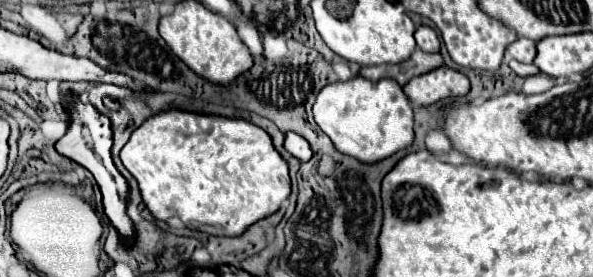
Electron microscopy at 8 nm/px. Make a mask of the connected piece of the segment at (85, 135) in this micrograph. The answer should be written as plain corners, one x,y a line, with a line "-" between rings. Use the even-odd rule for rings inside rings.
69,94
69,100
63,106
63,110
67,114
67,132
57,140
55,150
61,156
71,158
73,162
85,166
95,176
99,190
103,194
103,206
105,206
105,214
109,218
109,222
117,228
119,236
123,238
123,244
131,246
135,242
135,226
133,226
131,218
127,216
129,184
123,178
123,174
117,170
117,166
113,164
113,158
111,158
111,122
93,104
81,102
75,94

